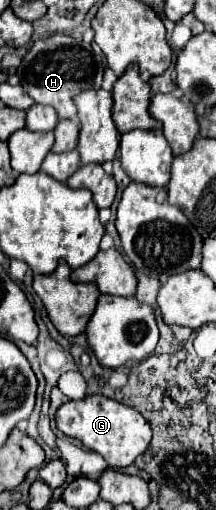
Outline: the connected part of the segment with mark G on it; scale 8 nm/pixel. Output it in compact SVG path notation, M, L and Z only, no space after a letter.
M86 394L80 402L64 402L56 410L56 426L66 436L76 438L90 450L102 454L108 466L116 470L130 466L134 458L148 448L152 438L152 428L140 412L102 394Z

